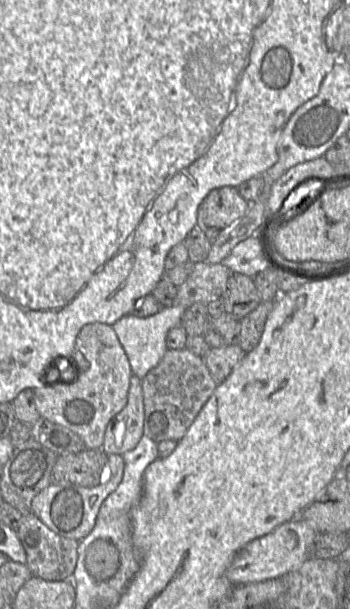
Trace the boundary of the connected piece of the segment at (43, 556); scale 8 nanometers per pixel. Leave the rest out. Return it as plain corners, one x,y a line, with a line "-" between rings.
34,513
22,515
16,533
26,553
25,564
34,577
46,581
71,579
77,563
79,541
55,533

